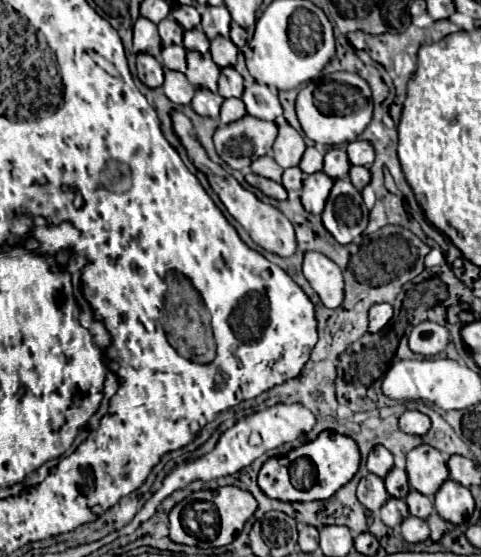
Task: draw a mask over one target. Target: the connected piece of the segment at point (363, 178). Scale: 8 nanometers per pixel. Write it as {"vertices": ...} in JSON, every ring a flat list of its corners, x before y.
{"vertices":[[352,166,352,168,350,168,350,182,352,182,358,190,362,190,364,186,368,186,368,184,370,184,370,172,368,172,368,168]]}

